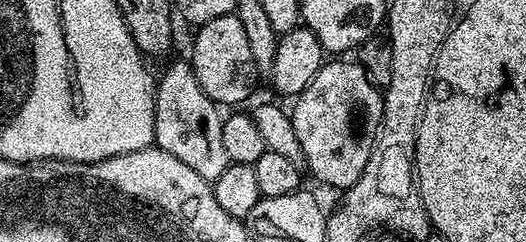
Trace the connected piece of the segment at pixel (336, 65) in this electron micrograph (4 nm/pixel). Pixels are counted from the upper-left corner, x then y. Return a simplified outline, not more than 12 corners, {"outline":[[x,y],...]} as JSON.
{"outline":[[332,59],[291,106],[303,164],[351,189],[384,98],[355,60]]}

